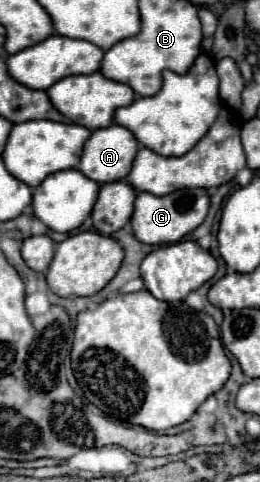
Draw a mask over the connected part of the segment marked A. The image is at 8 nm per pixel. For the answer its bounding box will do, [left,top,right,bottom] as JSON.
[77,123,139,183]

